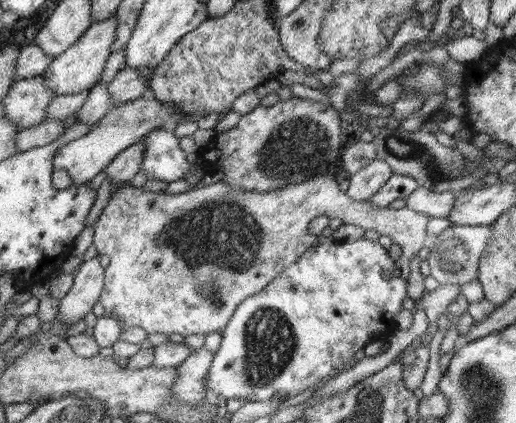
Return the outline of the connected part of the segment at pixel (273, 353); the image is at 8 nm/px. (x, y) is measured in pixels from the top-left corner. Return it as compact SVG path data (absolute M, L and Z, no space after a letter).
M361 237L359 240L353 241L330 241L327 244L313 245L308 248L293 264L286 266L283 272L280 272L266 288L258 295L249 296L239 304L230 322L221 333L221 346L217 353L213 355L213 361L208 372L207 386L219 398L231 400L231 398L242 398L247 402L266 401L274 398L286 400L297 394L301 394L303 390L311 388L314 384L323 380L323 378L335 377L339 373L347 370L351 359L359 350L363 350L367 344L373 342L388 341L389 338L398 330L397 324L393 317L403 310L402 303L409 298L407 293L407 281L401 276L394 273L394 260L389 256L388 250L385 249L378 241L371 241Z

